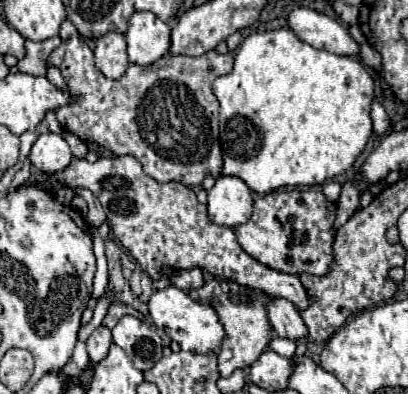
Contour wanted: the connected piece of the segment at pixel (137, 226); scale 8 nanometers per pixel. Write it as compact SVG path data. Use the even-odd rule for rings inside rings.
M73 157L71 163L59 173L35 175L33 187L39 187L47 181L57 181L69 189L89 189L103 205L113 235L137 259L137 263L149 273L151 279L159 279L161 269L179 271L199 267L215 277L237 281L239 285L259 289L267 295L285 297L299 311L309 309L309 305L313 303L311 295L297 277L275 273L273 269L259 265L239 247L231 227L209 223L207 207L197 201L195 193L189 187L175 181L157 183L143 173L139 161L135 161L133 157L97 159L95 163Z

